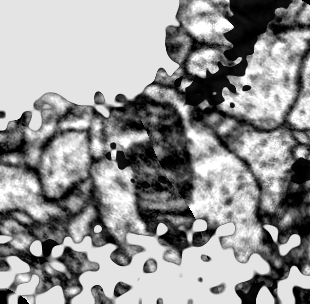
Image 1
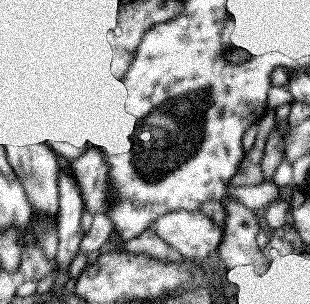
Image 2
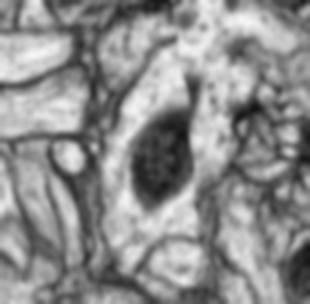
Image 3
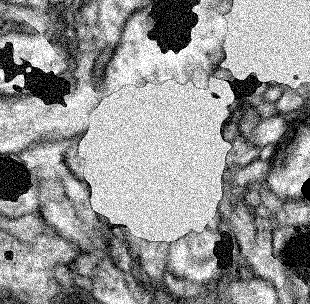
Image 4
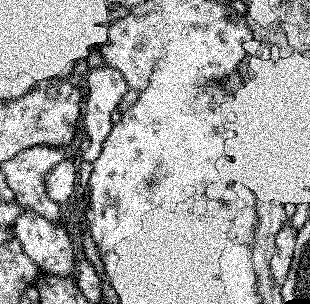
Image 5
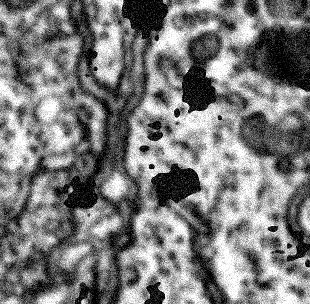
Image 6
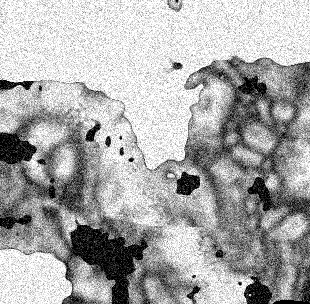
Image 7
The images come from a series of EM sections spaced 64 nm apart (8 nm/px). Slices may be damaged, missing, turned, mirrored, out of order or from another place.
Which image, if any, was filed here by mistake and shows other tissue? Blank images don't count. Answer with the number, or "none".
6

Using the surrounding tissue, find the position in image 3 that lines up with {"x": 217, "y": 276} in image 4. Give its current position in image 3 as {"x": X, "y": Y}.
{"x": 193, "y": 287}

